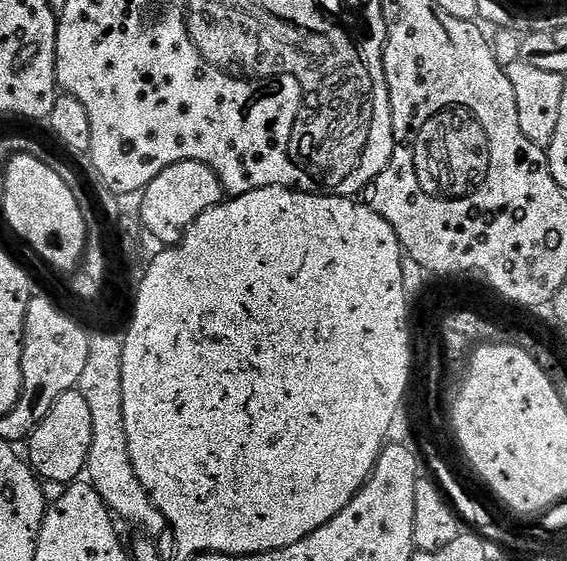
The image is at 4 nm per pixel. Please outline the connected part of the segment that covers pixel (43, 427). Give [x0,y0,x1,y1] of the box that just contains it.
[27,388,91,486]

